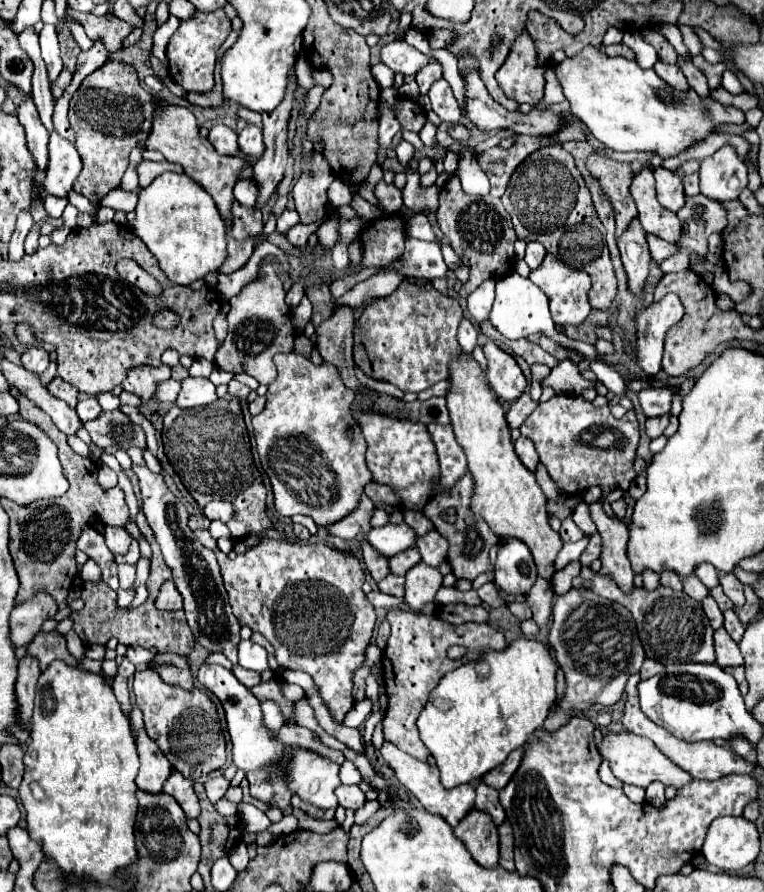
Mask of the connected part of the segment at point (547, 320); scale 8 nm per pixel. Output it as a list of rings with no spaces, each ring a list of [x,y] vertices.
[[[516,272],[496,280],[496,300],[494,300],[494,306],[492,306],[492,312],[490,312],[490,322],[508,340],[520,340],[520,338],[528,338],[532,334],[544,334],[544,336],[552,338],[554,342],[558,342],[563,347],[579,351],[582,353],[582,358],[586,358],[586,360],[596,358],[596,352],[594,352],[594,348],[590,344],[570,340],[564,334],[558,334],[556,324],[552,322],[552,316],[550,316],[550,310],[548,310],[546,294],[538,286],[534,286],[528,278],[522,278]]]

